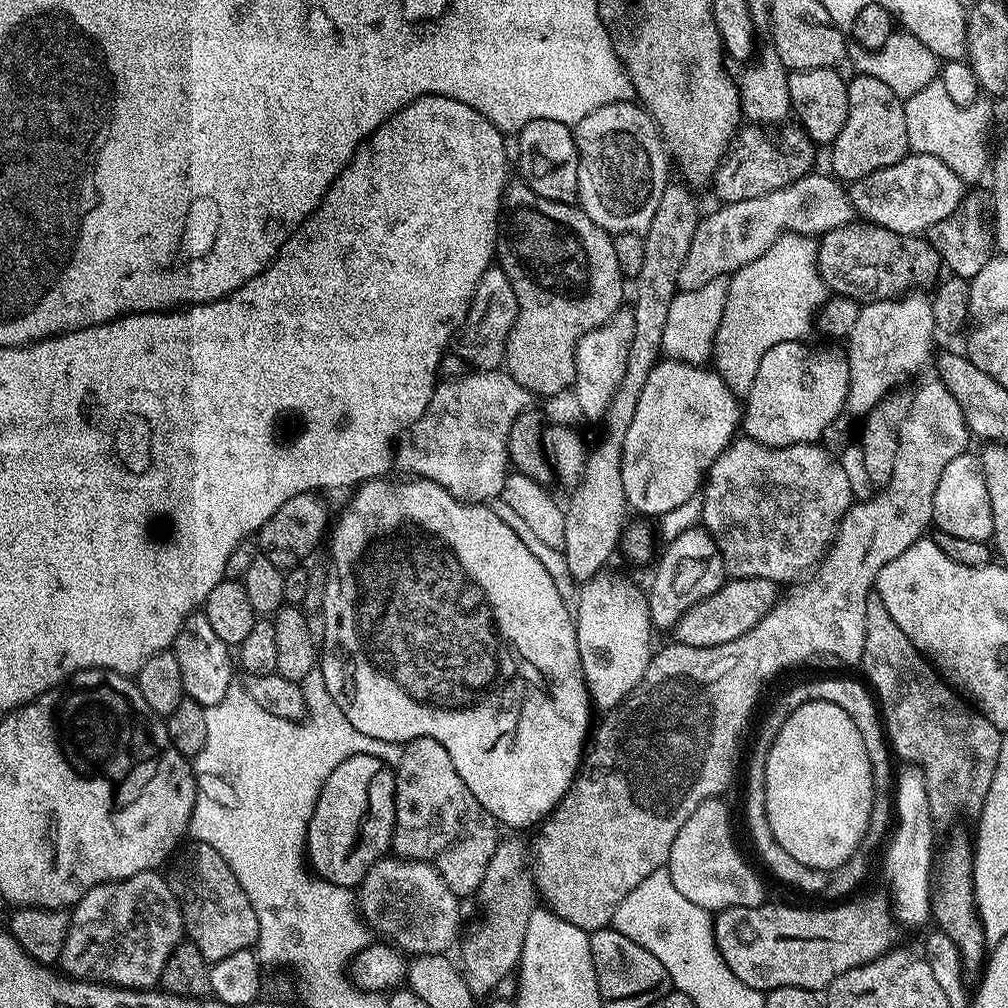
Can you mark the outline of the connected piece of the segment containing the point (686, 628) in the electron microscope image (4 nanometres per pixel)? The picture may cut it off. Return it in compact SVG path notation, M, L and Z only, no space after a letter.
M728 578L724 585L714 594L702 598L682 614L676 623L674 640L686 646L722 646L726 642L734 642L734 638L742 638L746 630L753 628L773 608L778 599L777 581L766 578Z

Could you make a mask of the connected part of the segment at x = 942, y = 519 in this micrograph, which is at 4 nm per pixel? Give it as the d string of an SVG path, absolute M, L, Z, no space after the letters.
M971 451L963 452L938 480L938 490L934 492L932 524L954 538L970 538L973 542L991 541L994 530L994 510L990 508L990 493L986 490L986 478L982 472L979 455Z

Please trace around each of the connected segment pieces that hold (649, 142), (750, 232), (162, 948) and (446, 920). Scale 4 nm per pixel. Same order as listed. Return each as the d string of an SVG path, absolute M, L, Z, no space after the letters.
M625 102L623 104L607 104L598 110L594 110L594 114L586 114L586 118L582 118L582 122L574 125L574 135L576 138L576 149L578 150L578 197L579 207L596 223L600 228L609 234L618 232L638 232L645 233L653 221L654 212L658 208L658 204L662 199L663 190L670 183L668 177L668 164L670 168L670 156L666 151L666 145L660 135L660 129L657 128L651 116L640 107L636 102Z
M809 174L798 178L785 188L762 194L758 198L746 198L746 202L721 203L708 217L699 221L691 239L686 260L678 270L679 291L698 290L706 282L731 277L742 266L754 262L780 236L796 232L799 236L819 238L824 233L853 223L854 209L849 189L831 174Z
M156 870L139 872L125 880L111 880L94 886L75 904L70 912L58 968L73 980L91 980L97 984L111 984L113 988L152 990L160 983L166 958L170 958L185 936L180 903L170 890L167 879Z
M388 854L374 862L358 886L358 911L365 924L373 933L381 932L395 947L405 954L425 956L426 954L444 954L456 940L456 931L460 928L461 901L452 893L450 886L428 864L417 860L401 860Z

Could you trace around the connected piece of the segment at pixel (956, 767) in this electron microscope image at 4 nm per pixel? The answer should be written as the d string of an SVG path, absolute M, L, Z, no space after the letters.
M873 594L868 597L866 602L866 642L864 643L864 659L862 661L862 669L868 677L867 683L870 685L871 691L874 693L878 707L882 713L882 723L888 738L888 743L895 755L900 756L909 765L918 767L922 770L922 774L926 778L926 794L930 798L930 810L932 811L932 819L937 825L952 824L959 816L979 817L980 812L984 809L986 802L986 794L990 794L990 782L994 782L994 770L998 766L998 754L1002 750L1002 742L1005 737L1000 729L994 726L994 722L986 719L982 713L976 711L975 707L961 693L957 692L943 675L930 663L927 656L922 655L912 645L912 640L906 638L906 634L902 634L902 630L898 630L898 622L894 622L894 618L890 618L890 610L886 610L886 606L882 602L879 594Z

